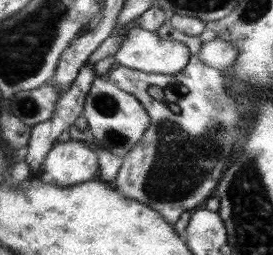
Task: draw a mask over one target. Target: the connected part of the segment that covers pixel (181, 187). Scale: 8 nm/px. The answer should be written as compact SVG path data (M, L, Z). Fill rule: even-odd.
M164 23L156 33L162 40L184 43L189 48L190 60L179 73L171 75L123 67L111 68L106 73L105 79L131 93L150 117L150 125L139 143L122 157L122 165L112 185L125 197L158 211L173 225L185 211L202 207L216 189L235 145L241 139L241 111L225 91L227 74L224 70L215 69L201 59L200 36L185 35L170 23ZM151 85L163 89L163 101L149 95L147 89Z

